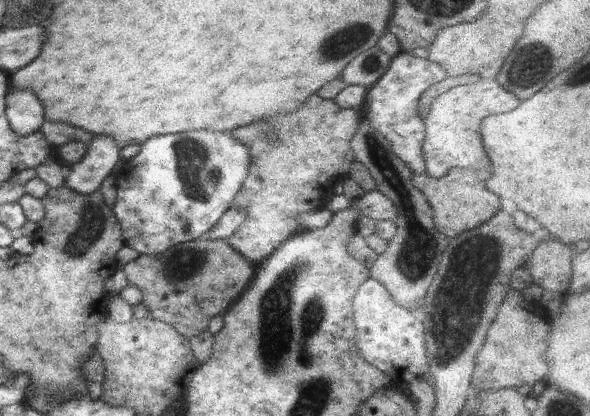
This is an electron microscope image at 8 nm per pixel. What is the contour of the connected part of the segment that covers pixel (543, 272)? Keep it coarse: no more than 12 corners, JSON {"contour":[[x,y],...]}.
{"contour":[[544,240],[528,270],[542,288],[566,292],[570,248]]}

